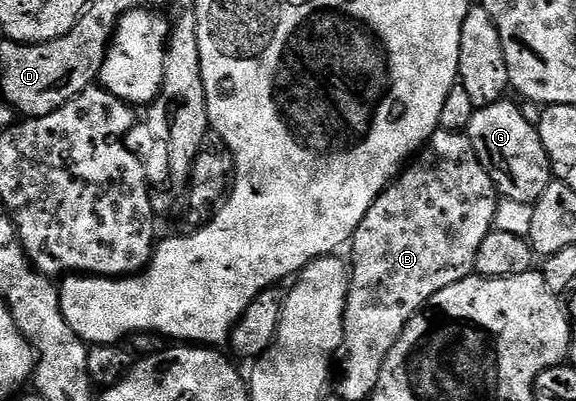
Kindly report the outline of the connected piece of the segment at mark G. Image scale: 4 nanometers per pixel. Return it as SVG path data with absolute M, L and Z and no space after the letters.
M502 99L482 109L474 109L467 136L471 139L471 147L475 147L475 155L479 155L479 163L483 163L487 175L491 175L502 198L533 205L554 180L537 127L523 119L520 104L512 105L509 99Z

